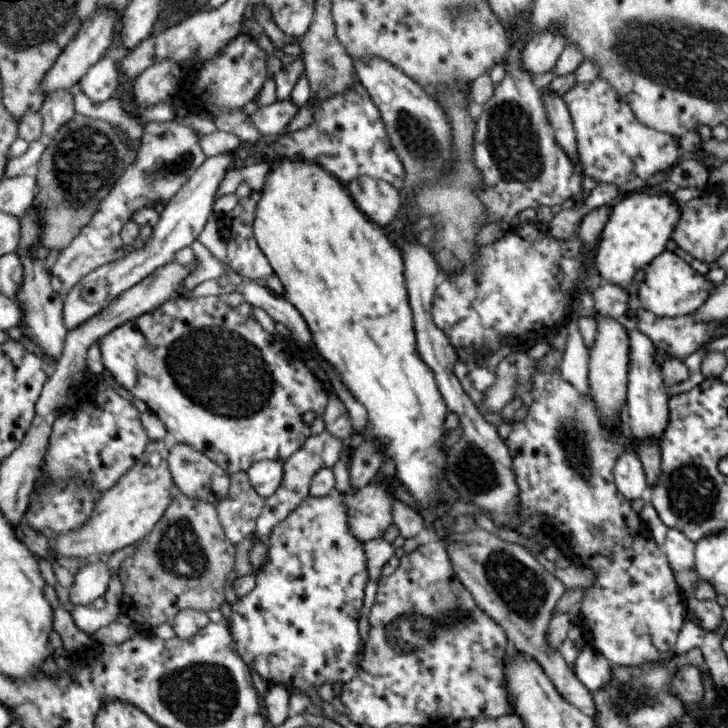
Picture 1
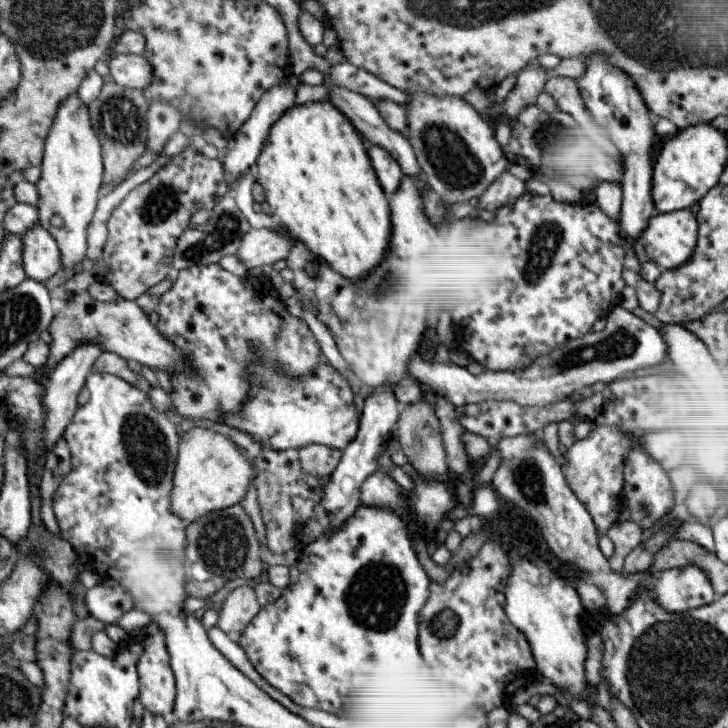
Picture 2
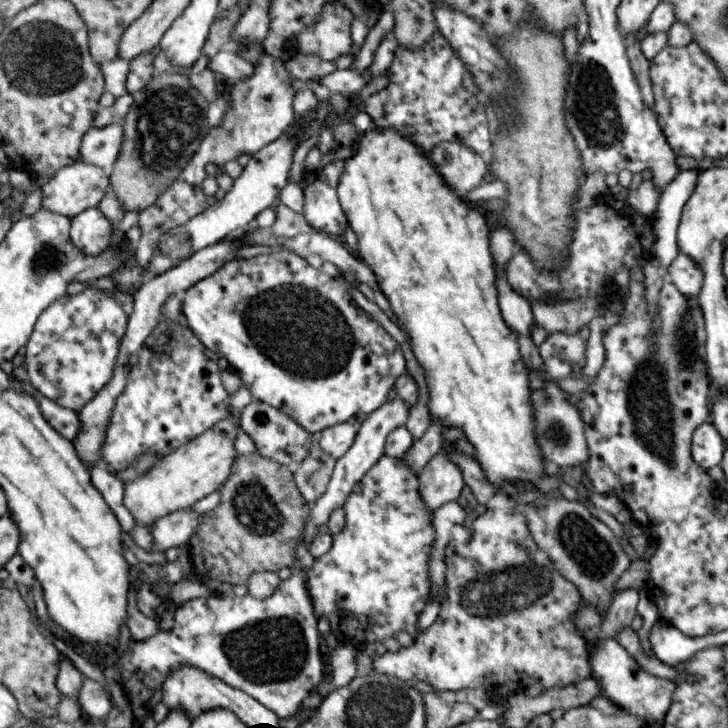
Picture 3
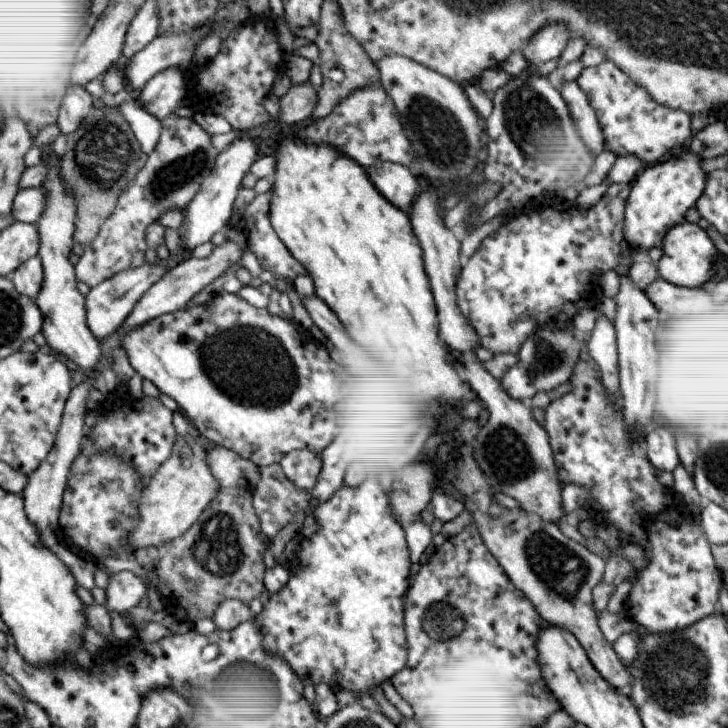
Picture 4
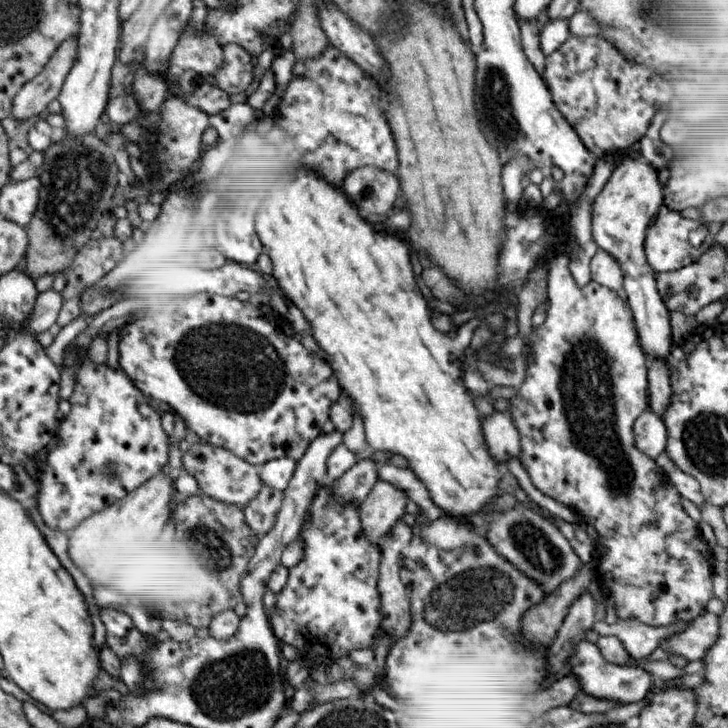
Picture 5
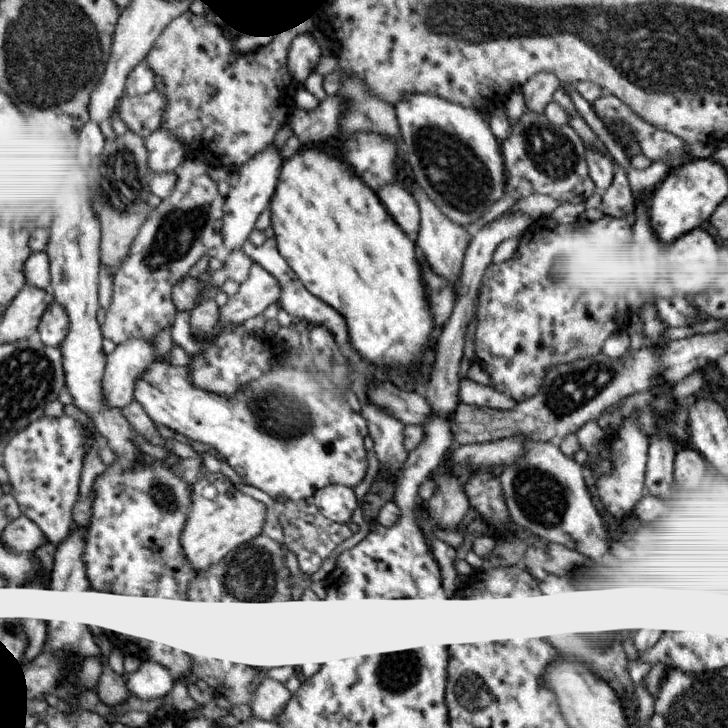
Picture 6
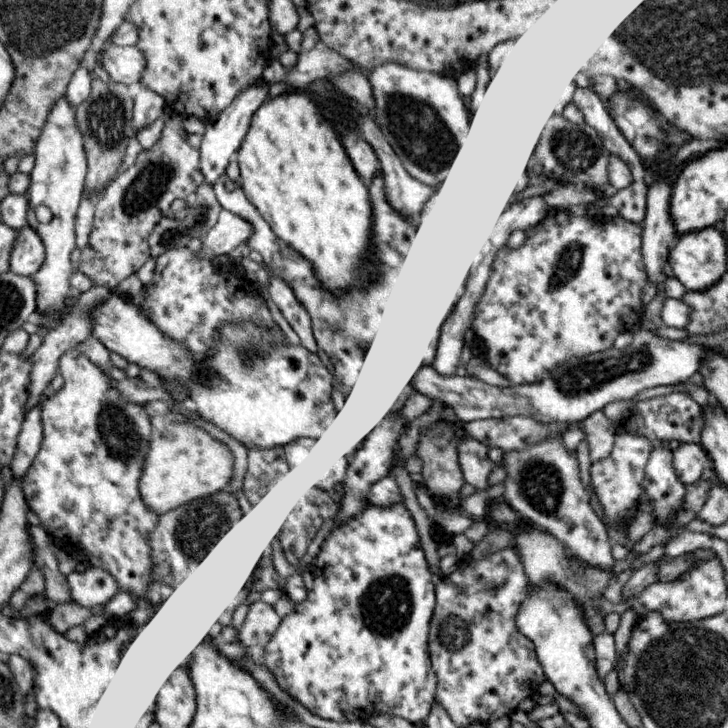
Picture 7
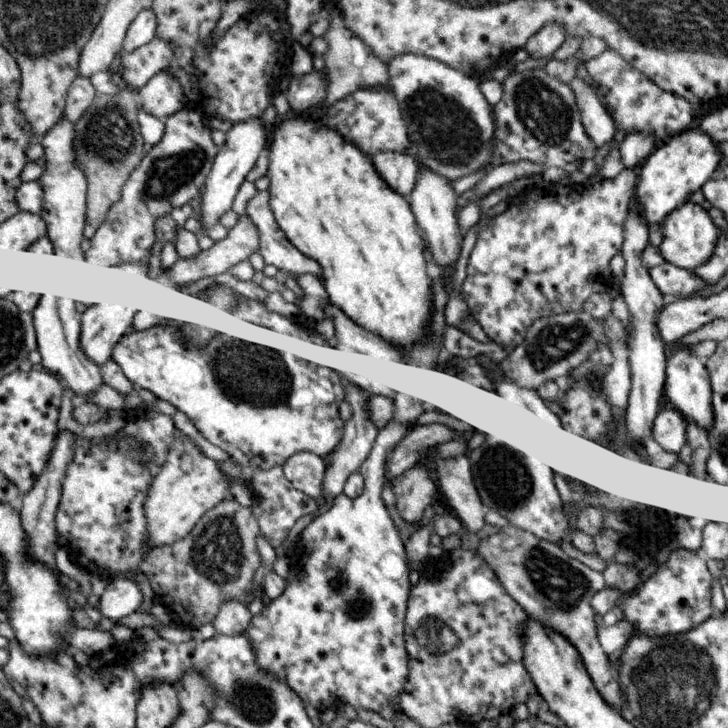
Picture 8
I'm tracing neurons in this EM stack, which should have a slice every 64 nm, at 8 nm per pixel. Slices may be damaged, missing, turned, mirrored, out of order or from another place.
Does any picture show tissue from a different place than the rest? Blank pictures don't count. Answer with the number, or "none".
none

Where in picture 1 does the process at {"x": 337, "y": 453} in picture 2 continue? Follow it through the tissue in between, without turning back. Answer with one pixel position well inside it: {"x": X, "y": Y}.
{"x": 265, "y": 478}

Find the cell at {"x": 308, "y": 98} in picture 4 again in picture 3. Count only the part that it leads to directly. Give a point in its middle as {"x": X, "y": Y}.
{"x": 345, "y": 81}

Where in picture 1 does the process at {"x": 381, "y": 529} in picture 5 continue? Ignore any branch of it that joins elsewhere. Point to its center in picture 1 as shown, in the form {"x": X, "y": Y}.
{"x": 371, "y": 509}

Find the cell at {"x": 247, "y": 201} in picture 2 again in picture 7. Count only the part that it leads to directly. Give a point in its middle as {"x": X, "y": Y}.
{"x": 346, "y": 326}

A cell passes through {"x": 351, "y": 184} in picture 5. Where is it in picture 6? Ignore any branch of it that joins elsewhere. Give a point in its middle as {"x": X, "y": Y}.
{"x": 402, "y": 203}

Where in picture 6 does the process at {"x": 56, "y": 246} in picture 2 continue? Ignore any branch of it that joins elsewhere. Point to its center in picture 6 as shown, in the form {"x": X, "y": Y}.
{"x": 56, "y": 328}

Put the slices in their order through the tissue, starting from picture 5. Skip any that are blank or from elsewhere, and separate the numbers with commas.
5, 3, 1, 4, 8, 6, 7, 2

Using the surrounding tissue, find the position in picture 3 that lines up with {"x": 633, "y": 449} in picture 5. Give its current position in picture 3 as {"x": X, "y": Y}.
{"x": 689, "y": 457}

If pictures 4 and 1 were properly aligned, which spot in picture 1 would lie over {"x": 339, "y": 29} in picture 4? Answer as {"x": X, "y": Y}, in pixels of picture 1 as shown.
{"x": 329, "y": 39}

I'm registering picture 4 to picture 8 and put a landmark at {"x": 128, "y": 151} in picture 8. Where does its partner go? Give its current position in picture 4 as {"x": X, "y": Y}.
{"x": 125, "y": 160}

